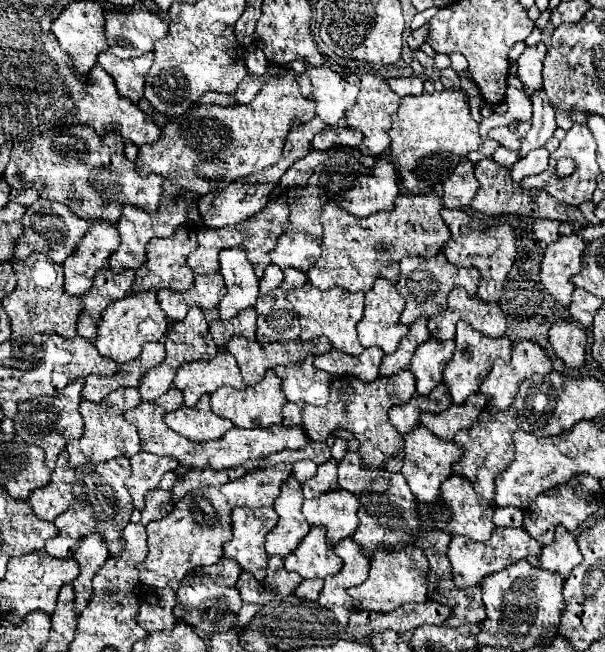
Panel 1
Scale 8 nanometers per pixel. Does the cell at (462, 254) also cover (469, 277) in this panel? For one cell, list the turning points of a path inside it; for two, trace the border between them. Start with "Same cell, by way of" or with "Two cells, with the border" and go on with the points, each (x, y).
Two cells, with the border (441, 251), (457, 266), (477, 268), (481, 279), (479, 280), (476, 295)

